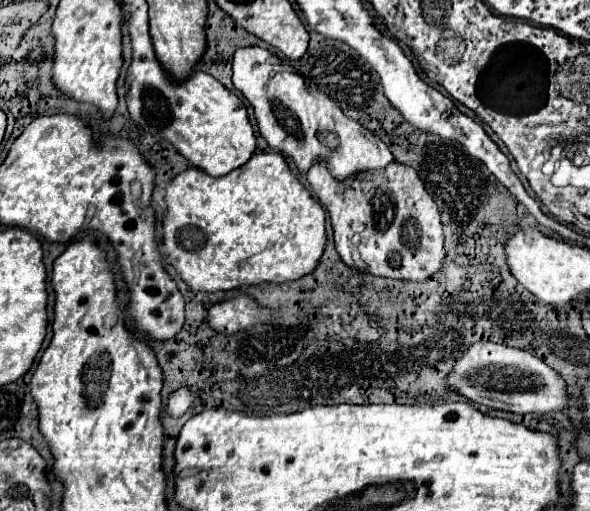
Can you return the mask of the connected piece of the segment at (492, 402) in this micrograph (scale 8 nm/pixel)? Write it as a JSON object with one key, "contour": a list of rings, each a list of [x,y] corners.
{"contour":[[[475,343],[471,345],[463,357],[455,363],[455,369],[447,377],[449,385],[457,389],[461,395],[469,397],[473,403],[483,403],[491,409],[503,409],[503,411],[513,411],[513,413],[551,413],[551,411],[563,411],[569,407],[569,393],[563,377],[551,369],[545,361],[539,357],[531,355],[529,351],[513,349],[501,343]]]}

